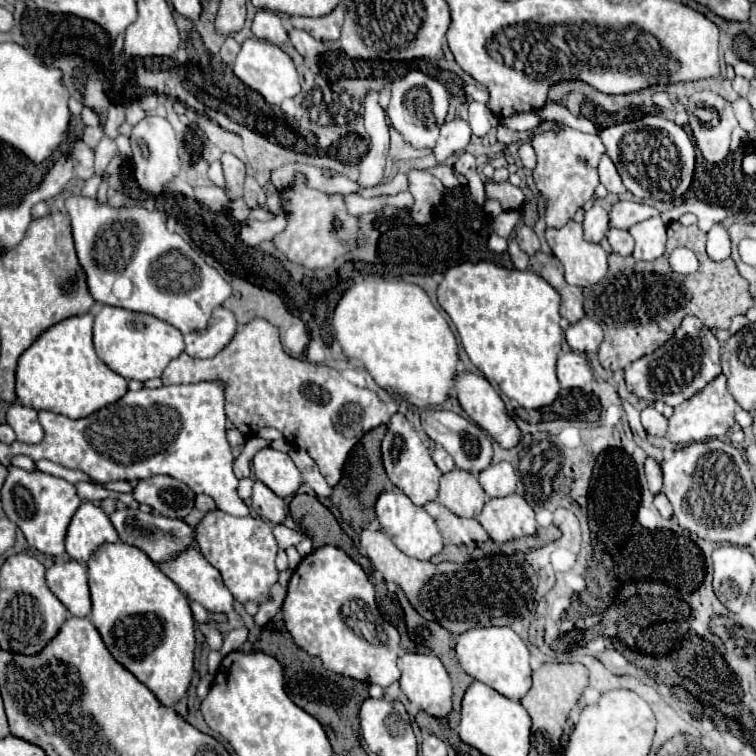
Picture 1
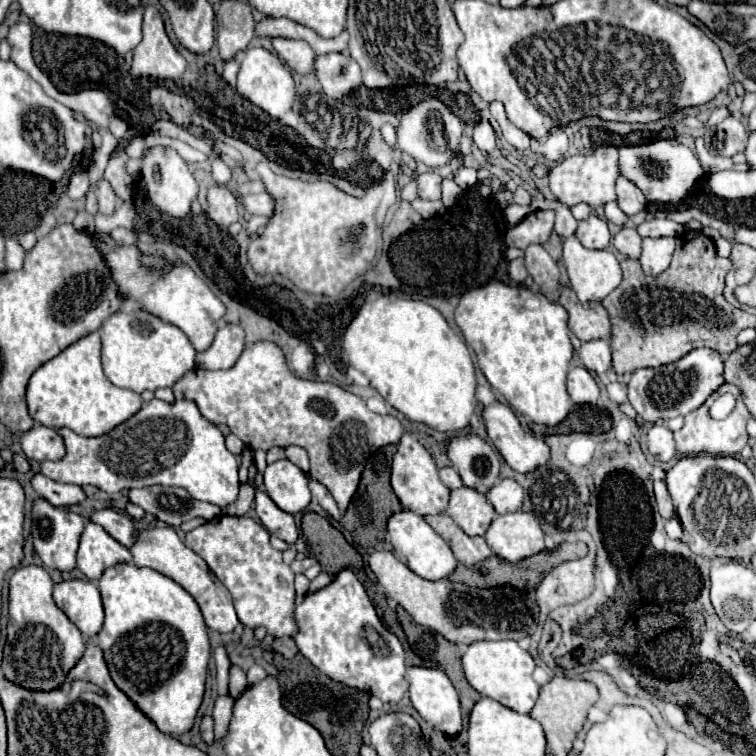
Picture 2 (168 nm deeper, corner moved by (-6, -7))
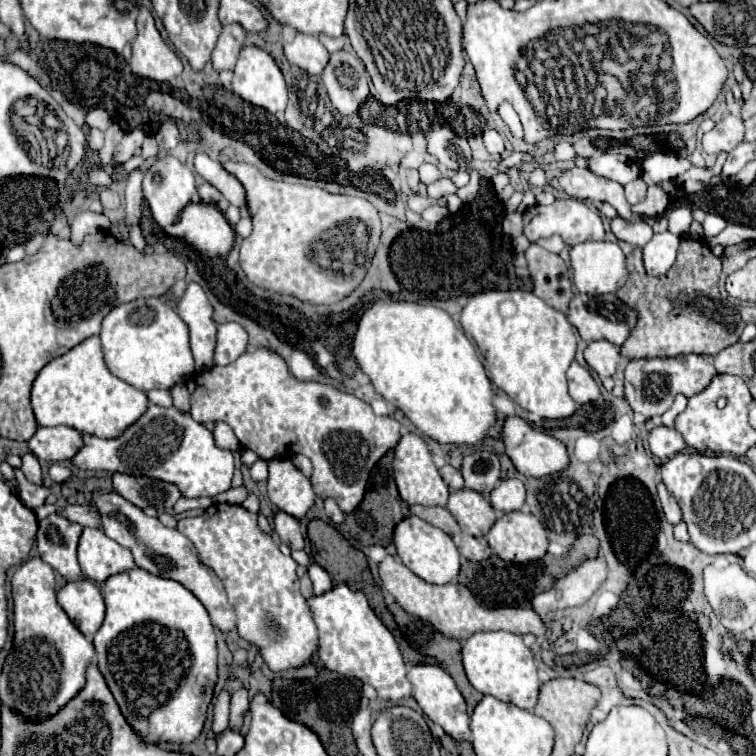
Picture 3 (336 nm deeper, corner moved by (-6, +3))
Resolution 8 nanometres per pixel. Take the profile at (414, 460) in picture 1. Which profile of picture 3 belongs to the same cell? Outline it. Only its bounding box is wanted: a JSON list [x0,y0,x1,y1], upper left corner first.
[394,432,450,506]

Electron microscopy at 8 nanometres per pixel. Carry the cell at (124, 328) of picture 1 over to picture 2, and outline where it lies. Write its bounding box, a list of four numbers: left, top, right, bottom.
[100,312,196,392]

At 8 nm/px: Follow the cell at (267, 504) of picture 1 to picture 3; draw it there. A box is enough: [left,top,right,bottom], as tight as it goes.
[274,512,304,550]

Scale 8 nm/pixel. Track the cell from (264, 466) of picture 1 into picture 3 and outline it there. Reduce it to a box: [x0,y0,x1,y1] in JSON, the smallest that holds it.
[268,458,314,520]

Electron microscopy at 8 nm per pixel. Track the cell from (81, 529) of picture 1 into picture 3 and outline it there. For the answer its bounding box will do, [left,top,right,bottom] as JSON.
[78,528,134,584]

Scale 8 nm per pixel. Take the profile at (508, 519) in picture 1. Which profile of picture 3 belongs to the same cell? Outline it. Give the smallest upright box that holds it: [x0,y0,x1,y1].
[486,512,548,562]

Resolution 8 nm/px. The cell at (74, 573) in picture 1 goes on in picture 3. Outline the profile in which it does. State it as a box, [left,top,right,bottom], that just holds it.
[58,580,104,636]

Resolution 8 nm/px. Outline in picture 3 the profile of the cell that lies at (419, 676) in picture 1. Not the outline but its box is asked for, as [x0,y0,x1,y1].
[408,664,470,742]

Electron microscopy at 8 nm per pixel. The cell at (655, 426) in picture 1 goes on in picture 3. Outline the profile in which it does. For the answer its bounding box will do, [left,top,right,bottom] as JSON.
[650,426,686,458]

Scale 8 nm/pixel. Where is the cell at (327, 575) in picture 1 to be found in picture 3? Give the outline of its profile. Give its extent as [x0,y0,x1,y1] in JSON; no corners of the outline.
[308,584,412,702]

